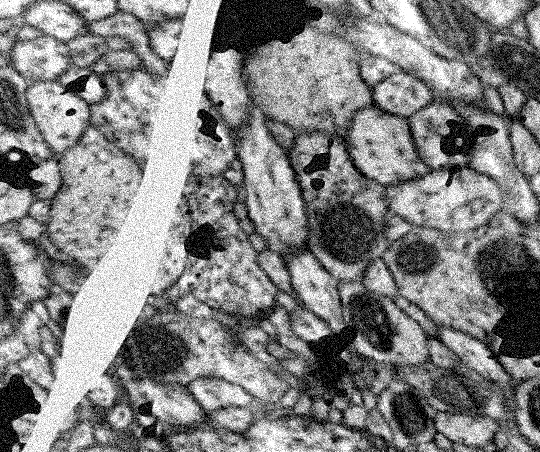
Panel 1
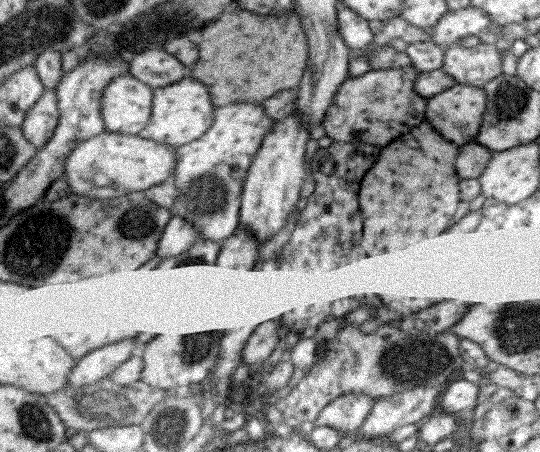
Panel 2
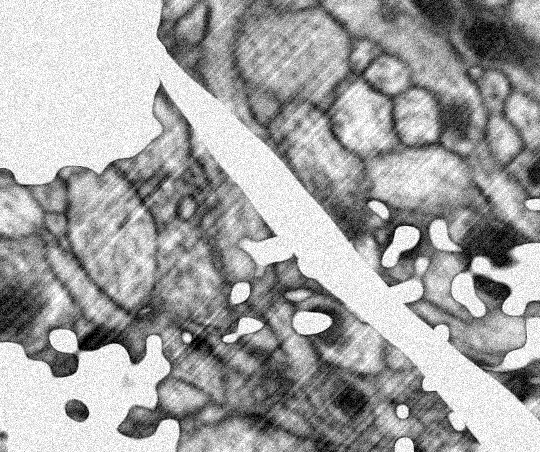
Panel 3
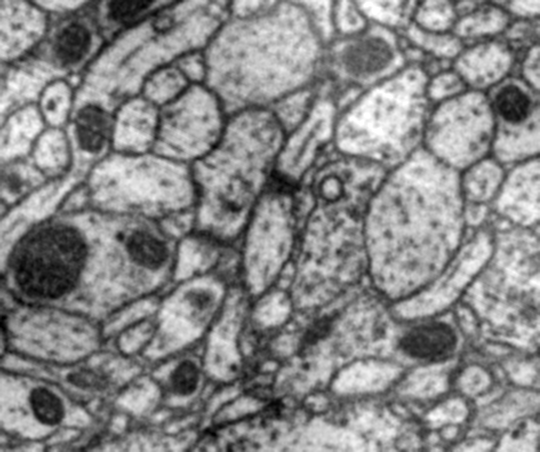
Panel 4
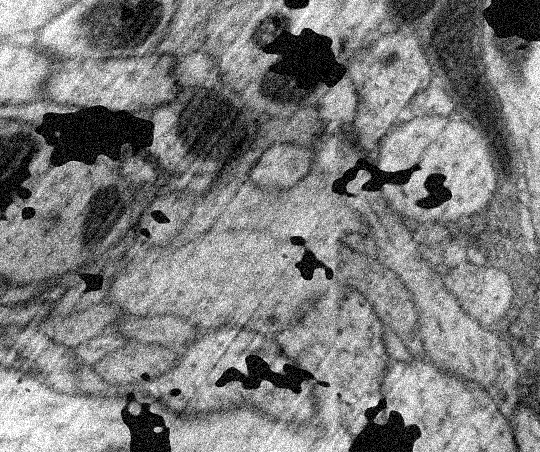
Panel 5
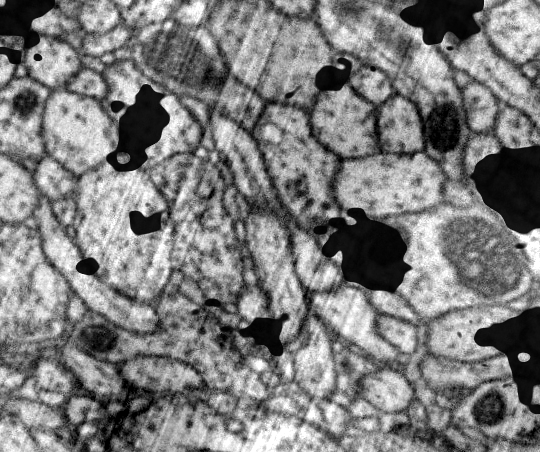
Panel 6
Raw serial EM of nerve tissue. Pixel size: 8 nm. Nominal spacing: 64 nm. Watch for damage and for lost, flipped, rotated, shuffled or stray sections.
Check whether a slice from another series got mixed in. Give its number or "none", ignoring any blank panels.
5

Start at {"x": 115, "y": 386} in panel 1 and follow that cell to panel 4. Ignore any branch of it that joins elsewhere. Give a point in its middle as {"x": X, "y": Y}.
{"x": 475, "y": 379}

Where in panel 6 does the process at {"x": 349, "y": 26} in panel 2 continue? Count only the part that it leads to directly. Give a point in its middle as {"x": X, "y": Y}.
{"x": 191, "y": 12}

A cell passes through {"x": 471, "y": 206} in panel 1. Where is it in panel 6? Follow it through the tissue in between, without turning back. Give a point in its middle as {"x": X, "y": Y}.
{"x": 380, "y": 185}

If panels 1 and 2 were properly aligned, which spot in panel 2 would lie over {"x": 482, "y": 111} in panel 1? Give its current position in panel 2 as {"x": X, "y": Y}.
{"x": 79, "y": 77}

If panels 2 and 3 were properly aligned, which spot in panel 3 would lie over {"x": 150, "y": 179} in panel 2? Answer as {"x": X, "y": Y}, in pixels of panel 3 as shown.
{"x": 394, "y": 198}

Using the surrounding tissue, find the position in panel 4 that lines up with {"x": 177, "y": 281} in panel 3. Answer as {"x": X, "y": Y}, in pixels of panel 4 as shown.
{"x": 341, "y": 262}

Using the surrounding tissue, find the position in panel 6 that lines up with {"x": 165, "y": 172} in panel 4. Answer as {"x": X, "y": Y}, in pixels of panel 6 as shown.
{"x": 374, "y": 172}

